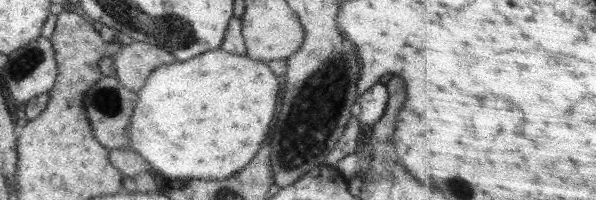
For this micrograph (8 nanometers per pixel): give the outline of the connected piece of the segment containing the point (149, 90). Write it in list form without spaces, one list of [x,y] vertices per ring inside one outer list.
[[[223,50],[206,51],[187,61],[177,60],[156,67],[137,93],[127,128],[130,148],[144,157],[144,161],[154,167],[154,172],[159,171],[170,179],[221,180],[230,177],[252,161],[266,139],[279,91],[276,75],[266,63]]]

